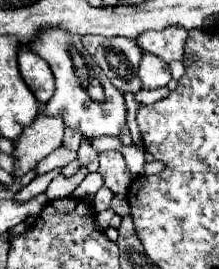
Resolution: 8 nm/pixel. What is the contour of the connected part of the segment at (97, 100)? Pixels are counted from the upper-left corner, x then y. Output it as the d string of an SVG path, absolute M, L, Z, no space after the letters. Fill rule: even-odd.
M41 29L37 37L27 45L29 51L37 53L47 61L55 75L55 95L45 105L45 111L55 115L61 113L67 127L75 127L83 137L99 137L99 135L119 135L125 125L125 99L123 93L117 91L107 75L95 65L93 57L81 43L79 35L61 31L61 29Z

